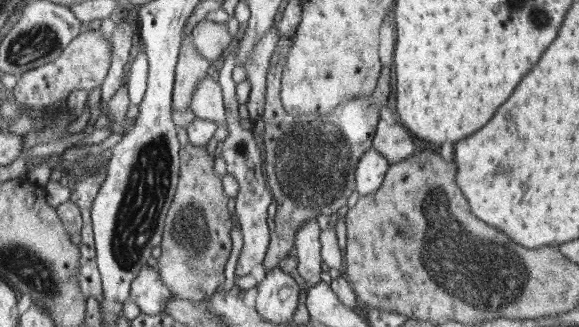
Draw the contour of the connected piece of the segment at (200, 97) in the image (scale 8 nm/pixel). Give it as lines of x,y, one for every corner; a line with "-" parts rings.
208,75
196,87
191,100
191,111
199,118
210,119
219,127
227,125
228,117
219,81
209,79

